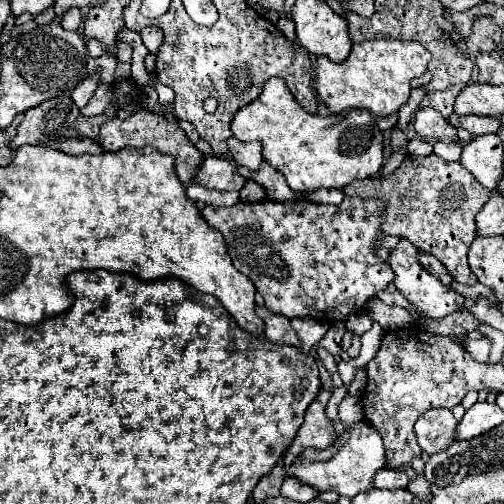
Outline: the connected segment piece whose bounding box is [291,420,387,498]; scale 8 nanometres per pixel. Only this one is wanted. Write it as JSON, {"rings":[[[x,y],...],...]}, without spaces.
{"rings":[[[361,420],[359,424],[353,424],[349,428],[349,440],[333,458],[329,458],[325,462],[297,462],[297,466],[291,466],[291,474],[297,480],[317,488],[319,492],[333,490],[333,492],[353,498],[359,492],[371,490],[375,472],[385,466],[387,466],[387,458],[385,458],[385,448],[383,448],[381,436],[367,424],[367,420]]]}

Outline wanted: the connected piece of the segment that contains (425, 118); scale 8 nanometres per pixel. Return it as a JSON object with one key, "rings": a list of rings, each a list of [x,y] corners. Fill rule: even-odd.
{"rings":[[[421,108],[421,110],[417,110],[413,124],[415,124],[415,132],[421,138],[427,138],[427,140],[435,140],[435,138],[449,138],[449,140],[453,140],[453,138],[457,138],[455,126],[451,126],[433,108]]]}

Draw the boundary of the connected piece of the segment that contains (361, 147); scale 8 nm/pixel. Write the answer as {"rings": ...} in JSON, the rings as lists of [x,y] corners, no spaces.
{"rings":[[[269,78],[257,100],[243,106],[233,122],[233,136],[259,140],[263,158],[285,176],[291,190],[313,192],[317,188],[343,188],[353,180],[373,178],[383,166],[383,132],[367,110],[315,116],[305,112],[281,78]]]}

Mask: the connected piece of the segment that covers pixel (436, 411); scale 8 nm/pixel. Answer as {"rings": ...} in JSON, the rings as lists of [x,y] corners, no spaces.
{"rings":[[[433,408],[427,410],[427,414],[421,414],[415,422],[415,436],[419,446],[427,454],[435,454],[441,450],[447,450],[455,440],[455,426],[457,420],[447,408]]]}

